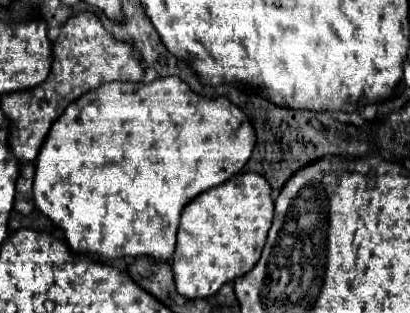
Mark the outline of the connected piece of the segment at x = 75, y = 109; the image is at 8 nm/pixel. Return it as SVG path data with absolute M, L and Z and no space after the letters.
M167 76L167 78L157 78L149 84L131 84L131 82L111 82L103 84L101 88L83 94L75 104L69 104L55 120L51 132L47 134L47 140L43 142L43 148L39 150L37 164L35 164L35 182L33 182L33 196L35 196L35 206L55 224L65 232L67 246L75 254L93 254L99 258L125 258L125 256L151 256L153 260L169 260L175 250L175 236L177 236L177 226L179 226L179 216L183 208L201 192L219 186L227 182L233 174L237 174L245 162L251 156L251 150L255 146L255 130L251 128L249 118L231 104L225 98L201 98L195 92L189 90L189 86L177 78L177 76Z

